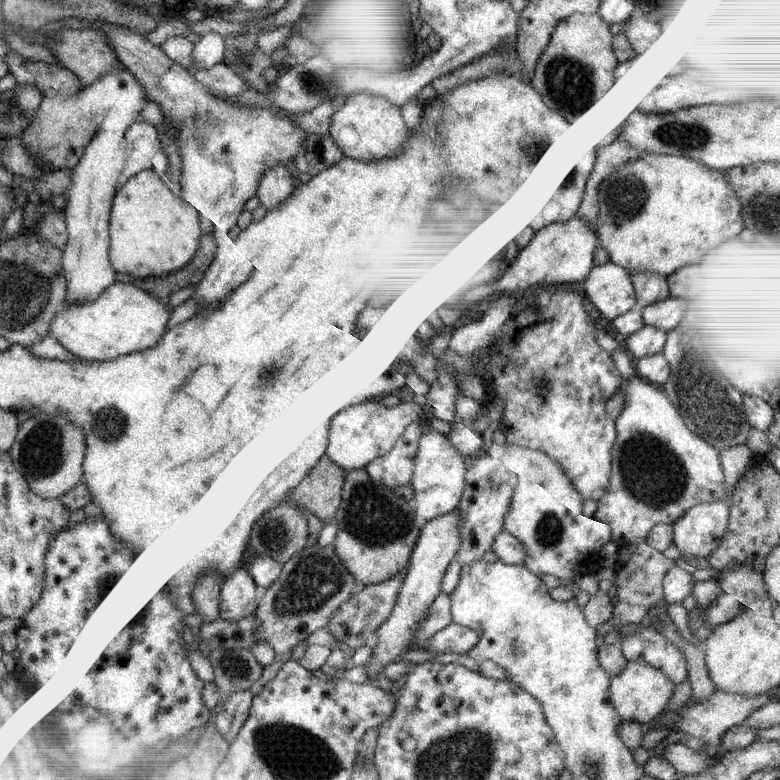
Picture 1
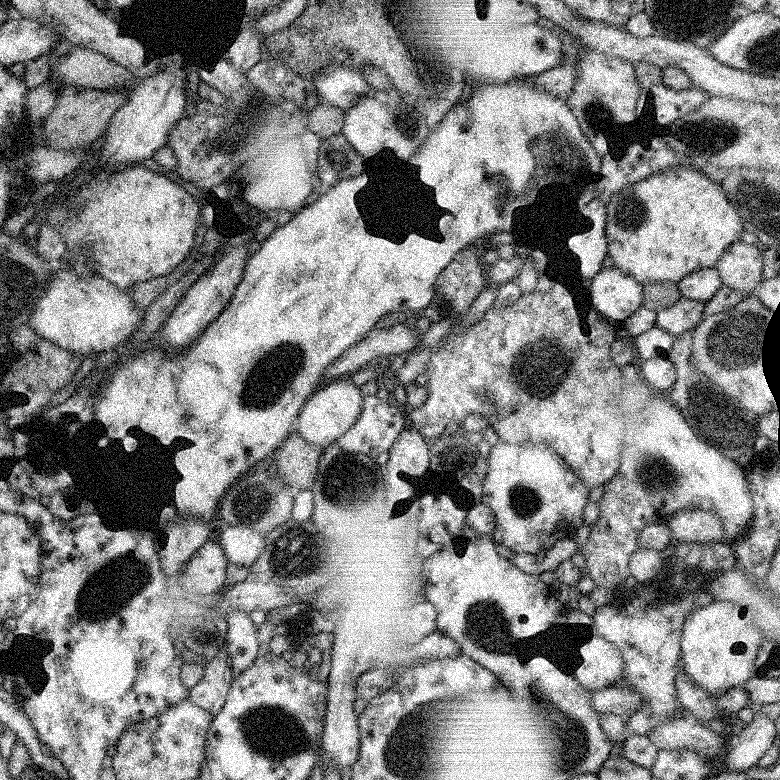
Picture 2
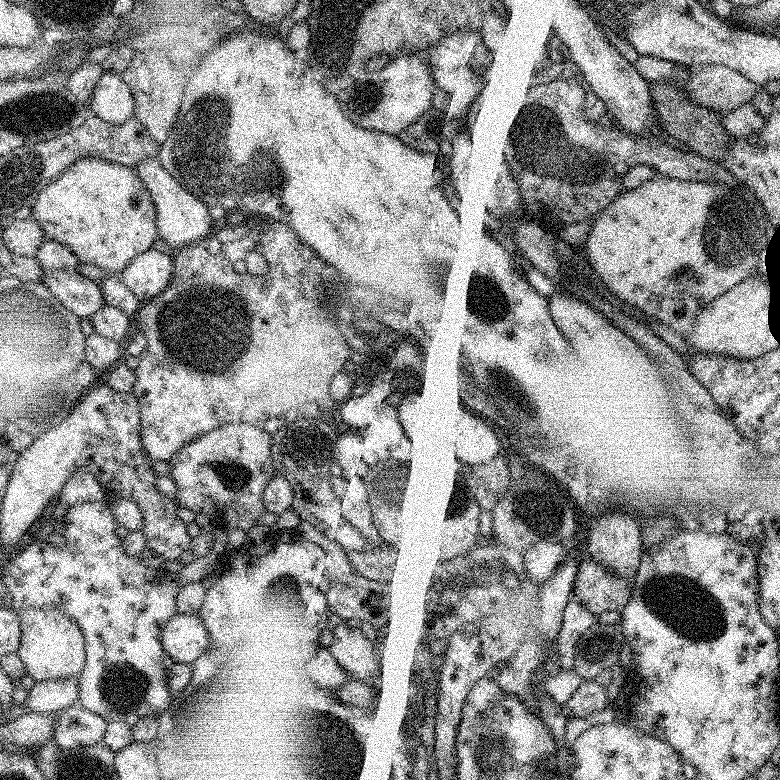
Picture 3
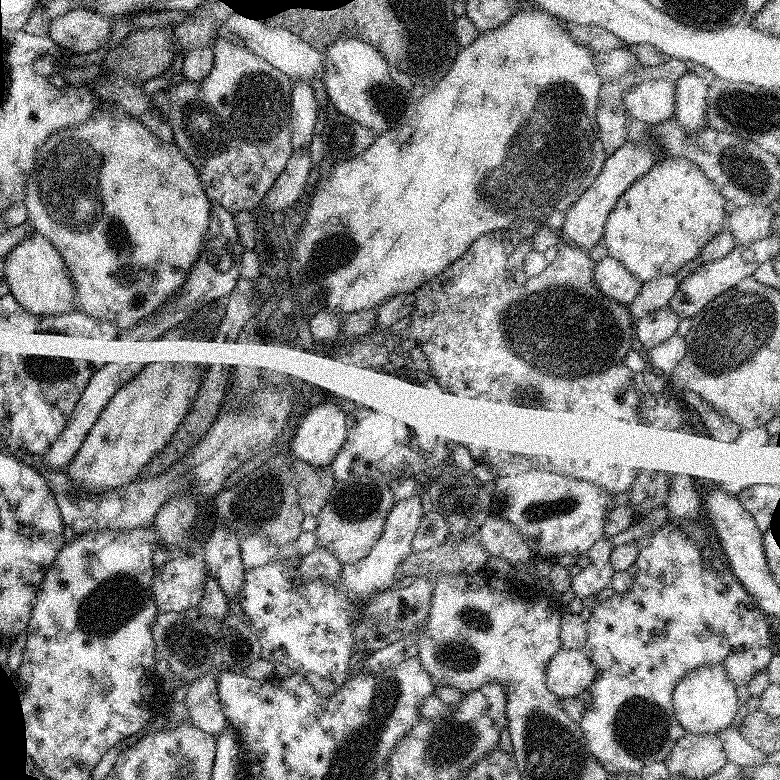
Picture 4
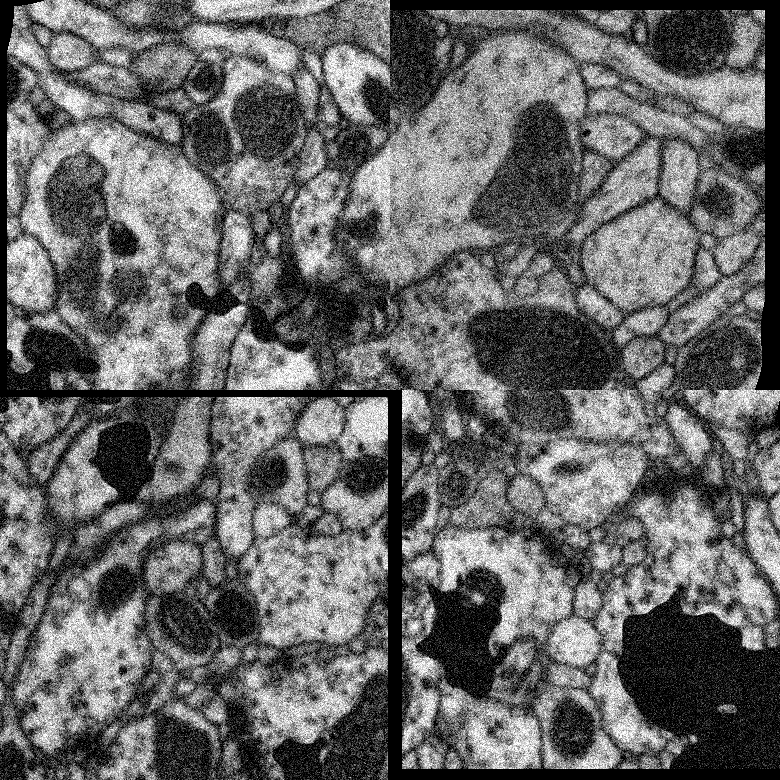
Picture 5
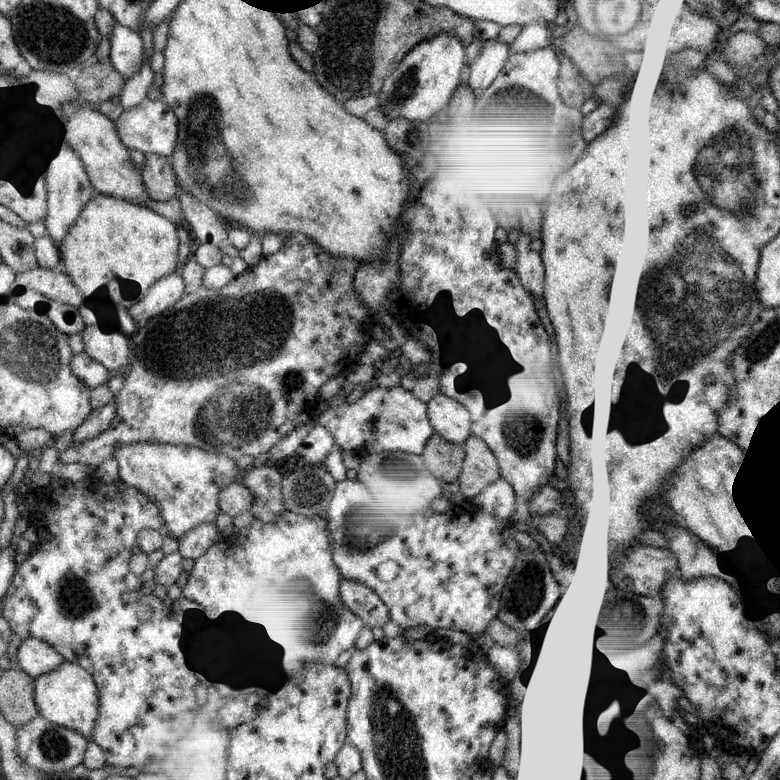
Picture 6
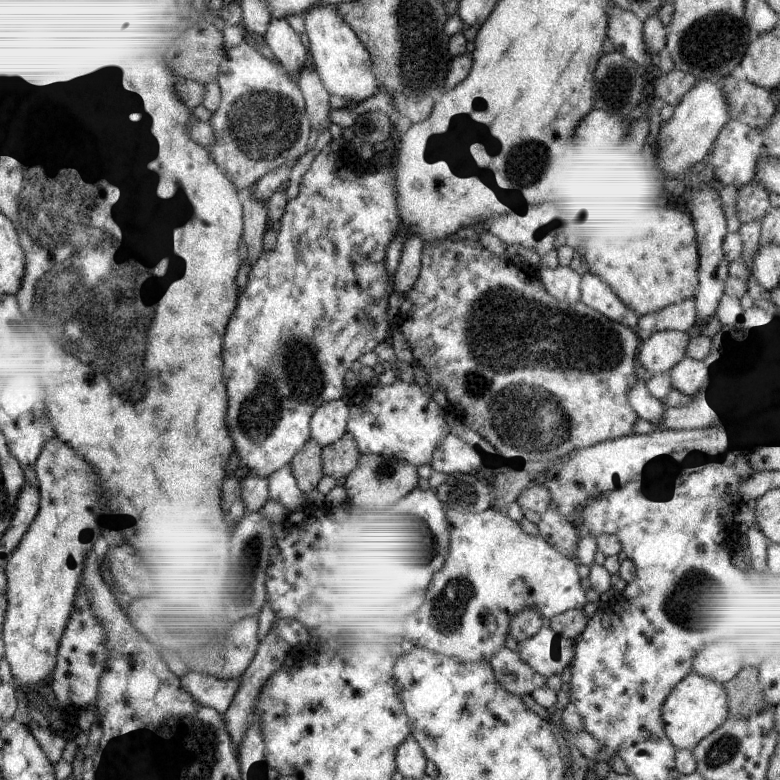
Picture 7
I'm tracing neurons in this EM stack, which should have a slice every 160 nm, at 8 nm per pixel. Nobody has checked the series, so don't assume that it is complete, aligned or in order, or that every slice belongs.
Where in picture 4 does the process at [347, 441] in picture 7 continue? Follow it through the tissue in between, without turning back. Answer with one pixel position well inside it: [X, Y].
[315, 486]

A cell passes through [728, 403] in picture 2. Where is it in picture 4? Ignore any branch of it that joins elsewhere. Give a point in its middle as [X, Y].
[724, 432]

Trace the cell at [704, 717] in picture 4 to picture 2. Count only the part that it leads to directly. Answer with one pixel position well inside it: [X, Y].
[720, 640]

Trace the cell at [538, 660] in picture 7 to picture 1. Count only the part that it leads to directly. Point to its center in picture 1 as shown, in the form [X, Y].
[642, 693]

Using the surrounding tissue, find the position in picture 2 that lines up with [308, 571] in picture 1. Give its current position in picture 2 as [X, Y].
[280, 549]

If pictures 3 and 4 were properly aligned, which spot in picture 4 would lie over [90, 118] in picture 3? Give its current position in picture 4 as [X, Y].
[681, 113]

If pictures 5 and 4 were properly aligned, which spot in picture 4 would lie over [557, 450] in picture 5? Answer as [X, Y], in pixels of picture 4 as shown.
[543, 485]

